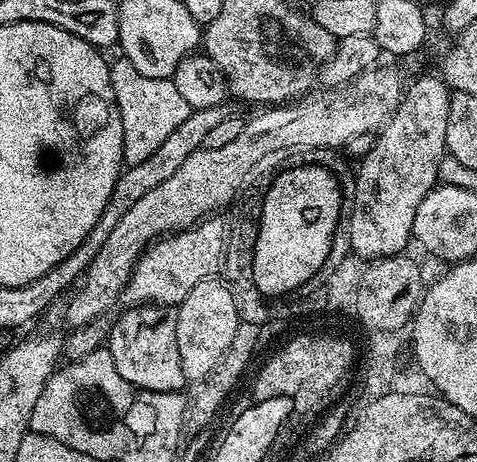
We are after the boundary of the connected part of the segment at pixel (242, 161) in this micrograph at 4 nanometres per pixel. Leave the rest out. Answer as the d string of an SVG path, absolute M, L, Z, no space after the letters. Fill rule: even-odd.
M376 66L371 71L364 72L353 81L353 86L346 90L327 90L324 91L324 96L311 94L296 102L288 103L286 106L264 107L252 120L248 119L244 123L241 134L237 134L237 138L233 138L233 142L228 142L226 146L220 148L198 148L193 154L189 154L189 158L185 158L185 163L177 171L169 178L165 178L165 182L161 182L159 186L153 186L153 190L149 190L149 194L145 194L139 201L133 202L133 206L129 206L129 210L121 218L121 222L117 222L117 226L113 226L113 234L109 234L109 238L105 238L105 246L101 246L97 258L93 258L93 262L83 273L77 287L66 297L66 300L68 299L69 328L83 330L94 325L91 323L98 316L105 315L107 308L113 307L115 300L117 304L122 297L123 288L129 282L140 254L149 245L168 234L182 232L185 228L194 228L199 221L218 213L215 211L225 207L238 194L239 187L246 182L247 176L249 180L252 173L268 158L274 157L276 153L294 145L312 145L316 150L339 148L342 144L347 144L350 140L365 135L366 132L374 133L382 128L387 122L387 117L395 111L395 107L399 105L401 99L401 84L399 88L398 74L391 68L383 67Z

